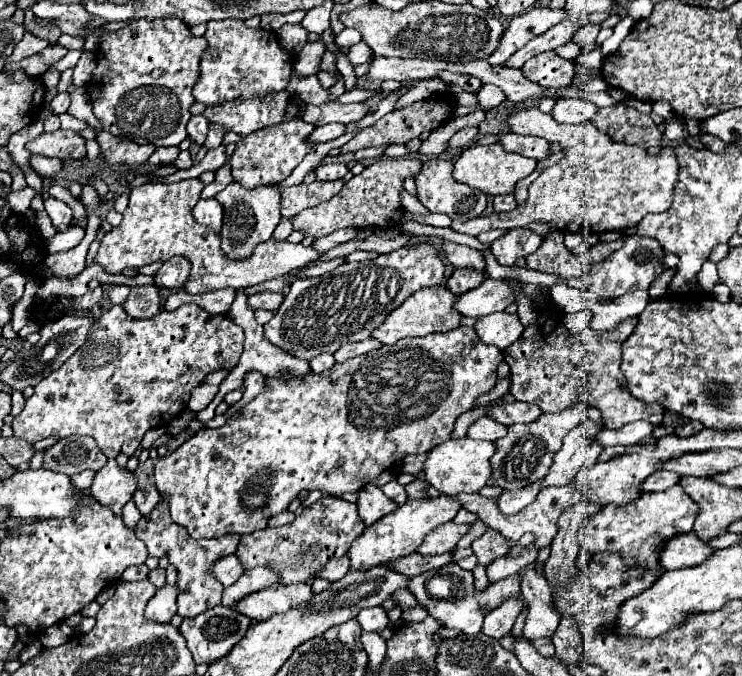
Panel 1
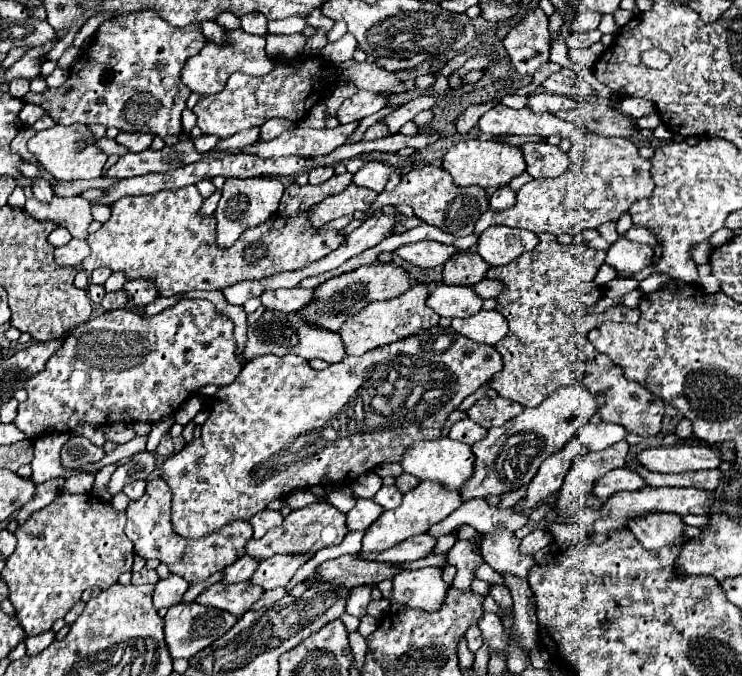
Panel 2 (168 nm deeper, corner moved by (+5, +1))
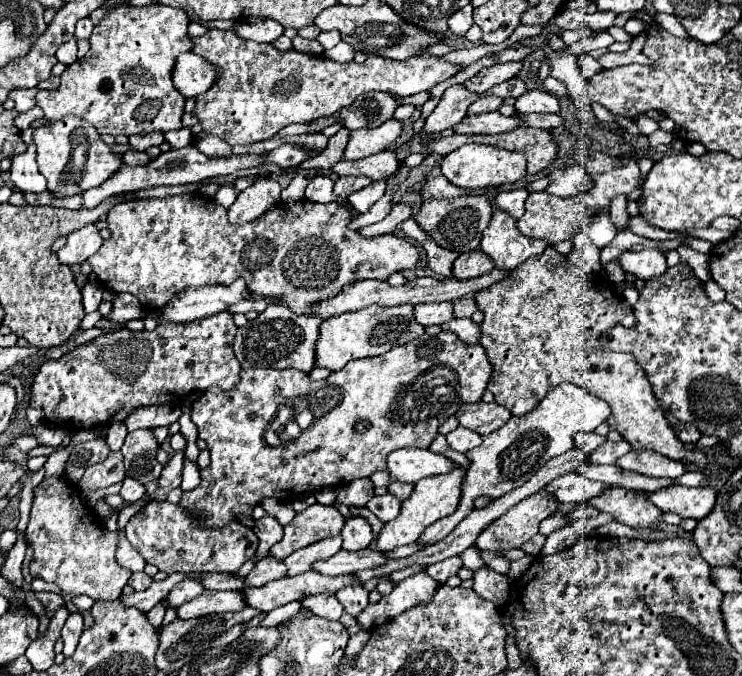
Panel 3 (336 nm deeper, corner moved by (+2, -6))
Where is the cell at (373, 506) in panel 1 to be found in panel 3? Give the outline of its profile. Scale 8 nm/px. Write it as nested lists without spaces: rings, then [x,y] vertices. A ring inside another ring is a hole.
[[[350,517],[342,529],[344,549],[346,551],[360,551],[370,547],[372,543],[372,527],[364,517]]]

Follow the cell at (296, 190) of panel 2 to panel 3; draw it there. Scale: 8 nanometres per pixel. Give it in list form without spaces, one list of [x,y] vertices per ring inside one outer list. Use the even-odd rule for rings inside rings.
[[[340,177],[335,182],[333,192],[338,197],[346,199],[350,193],[356,193],[362,187],[368,187],[370,183],[372,183],[372,179],[368,179],[368,177]]]

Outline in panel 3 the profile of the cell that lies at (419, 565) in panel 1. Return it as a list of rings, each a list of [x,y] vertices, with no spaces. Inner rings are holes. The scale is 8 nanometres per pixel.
[[[306,571],[296,577],[284,577],[278,581],[270,581],[262,587],[244,587],[242,595],[246,595],[246,605],[260,609],[264,613],[286,605],[290,601],[298,601],[300,597],[306,595],[316,595],[316,593],[328,593],[334,595],[346,585],[356,585],[358,581],[352,575],[320,575],[316,571]]]

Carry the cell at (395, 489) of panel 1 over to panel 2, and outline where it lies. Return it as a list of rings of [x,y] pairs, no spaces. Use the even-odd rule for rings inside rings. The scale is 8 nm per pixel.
[[[381,486],[381,490],[373,496],[373,500],[377,502],[377,504],[381,504],[385,510],[391,510],[391,508],[397,508],[399,504],[401,504],[401,492],[399,492],[399,488],[395,488],[395,486]]]

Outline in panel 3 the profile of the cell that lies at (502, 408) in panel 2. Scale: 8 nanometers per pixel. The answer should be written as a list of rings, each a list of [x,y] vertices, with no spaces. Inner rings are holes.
[[[468,403],[462,405],[460,411],[454,413],[458,423],[470,431],[476,431],[480,435],[488,435],[492,431],[498,431],[512,415],[508,409],[504,409],[498,403]]]

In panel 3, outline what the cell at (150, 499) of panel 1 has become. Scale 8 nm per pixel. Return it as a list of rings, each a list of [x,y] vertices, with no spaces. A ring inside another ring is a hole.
[[[124,479],[122,481],[122,489],[120,489],[120,497],[124,499],[124,501],[138,501],[142,495],[144,495],[144,485],[142,483],[138,483],[136,479]]]

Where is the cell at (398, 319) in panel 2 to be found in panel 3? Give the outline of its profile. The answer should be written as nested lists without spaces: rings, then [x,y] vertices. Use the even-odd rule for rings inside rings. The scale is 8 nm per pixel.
[[[364,307],[362,311],[348,311],[334,319],[324,319],[316,343],[316,367],[330,371],[342,369],[348,361],[374,357],[390,351],[392,347],[406,345],[412,339],[424,335],[424,327],[416,323],[412,307]]]

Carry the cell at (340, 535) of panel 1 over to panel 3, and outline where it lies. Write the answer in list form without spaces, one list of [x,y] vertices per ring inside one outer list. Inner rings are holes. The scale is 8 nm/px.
[[[320,503],[310,505],[306,511],[298,513],[292,523],[284,527],[284,537],[270,549],[274,559],[286,559],[294,551],[312,545],[320,539],[338,535],[344,527],[344,517],[336,507],[326,507]]]

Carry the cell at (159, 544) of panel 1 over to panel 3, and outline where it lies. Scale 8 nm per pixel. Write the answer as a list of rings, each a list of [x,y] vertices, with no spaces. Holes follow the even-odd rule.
[[[162,501],[162,503],[148,503],[144,505],[124,527],[128,541],[132,543],[132,547],[146,559],[146,563],[154,563],[160,571],[164,573],[238,573],[238,569],[256,553],[258,549],[258,539],[254,535],[252,529],[244,527],[242,523],[228,523],[226,527],[194,527],[194,523],[190,523],[190,515],[186,515],[186,511],[180,505],[174,505],[170,501]]]

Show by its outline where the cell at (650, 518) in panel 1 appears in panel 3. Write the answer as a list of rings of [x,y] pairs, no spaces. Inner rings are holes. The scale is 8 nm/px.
[[[670,485],[666,489],[654,491],[650,501],[668,513],[676,513],[682,519],[704,519],[716,503],[716,491],[708,485],[704,487],[682,487]]]

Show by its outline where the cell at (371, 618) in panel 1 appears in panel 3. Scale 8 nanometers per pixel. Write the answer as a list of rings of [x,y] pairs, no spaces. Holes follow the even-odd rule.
[[[362,585],[342,587],[342,591],[338,591],[336,599],[342,603],[342,607],[344,607],[346,613],[350,613],[350,615],[356,617],[368,605],[368,591]]]

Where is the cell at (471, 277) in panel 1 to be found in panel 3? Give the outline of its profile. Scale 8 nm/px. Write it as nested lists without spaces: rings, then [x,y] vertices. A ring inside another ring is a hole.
[[[472,251],[472,253],[462,253],[452,267],[452,273],[456,279],[472,279],[480,277],[484,273],[490,273],[494,269],[492,259],[484,251]]]

